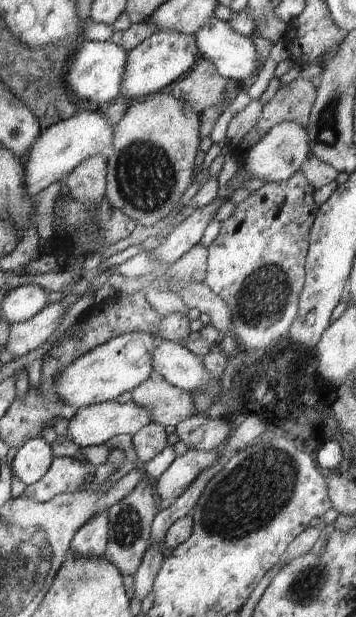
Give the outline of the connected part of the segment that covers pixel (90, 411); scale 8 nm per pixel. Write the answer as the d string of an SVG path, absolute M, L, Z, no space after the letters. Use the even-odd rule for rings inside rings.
M117 401L97 403L77 409L76 414L69 420L67 437L80 447L97 446L110 443L111 439L117 435L125 434L131 437L150 423L151 410L143 410L137 404L133 404L133 401L125 404Z

